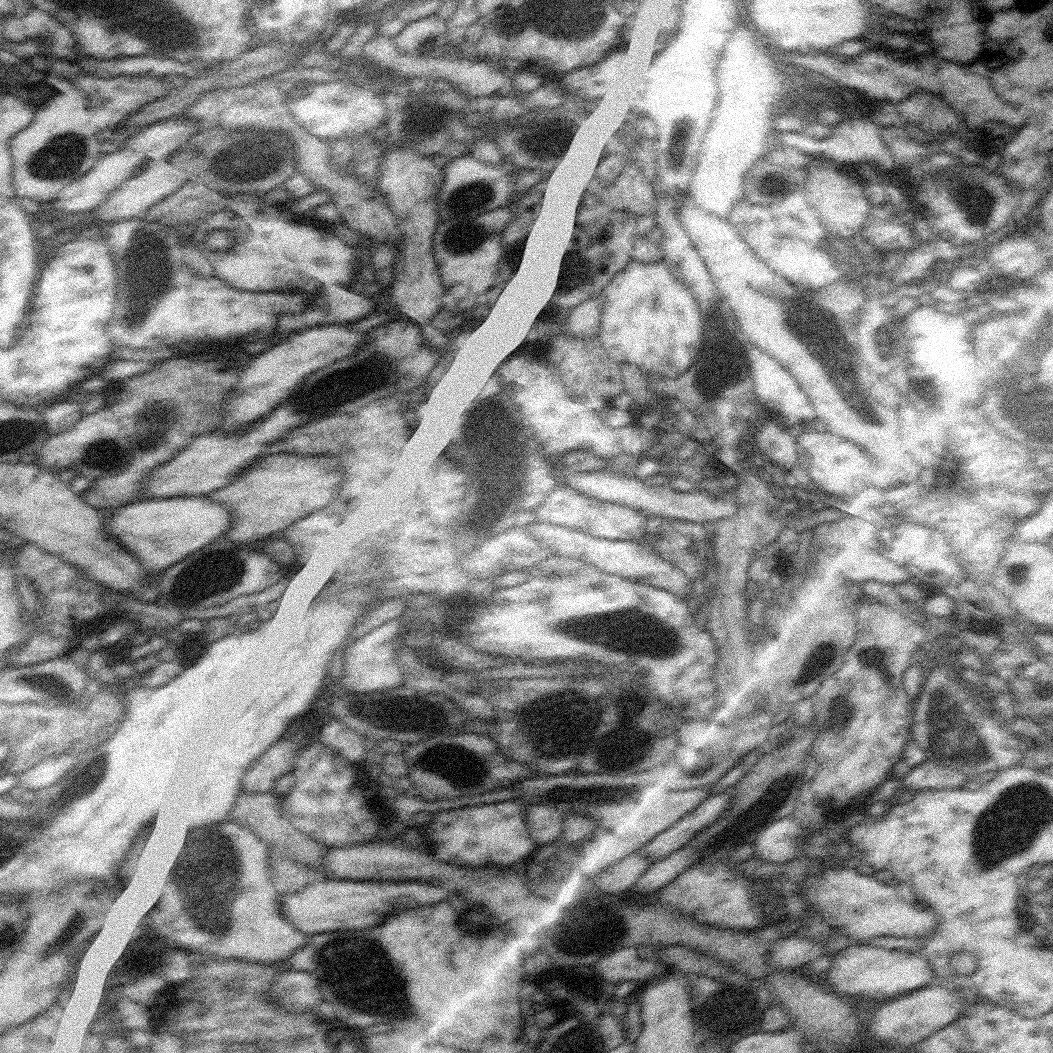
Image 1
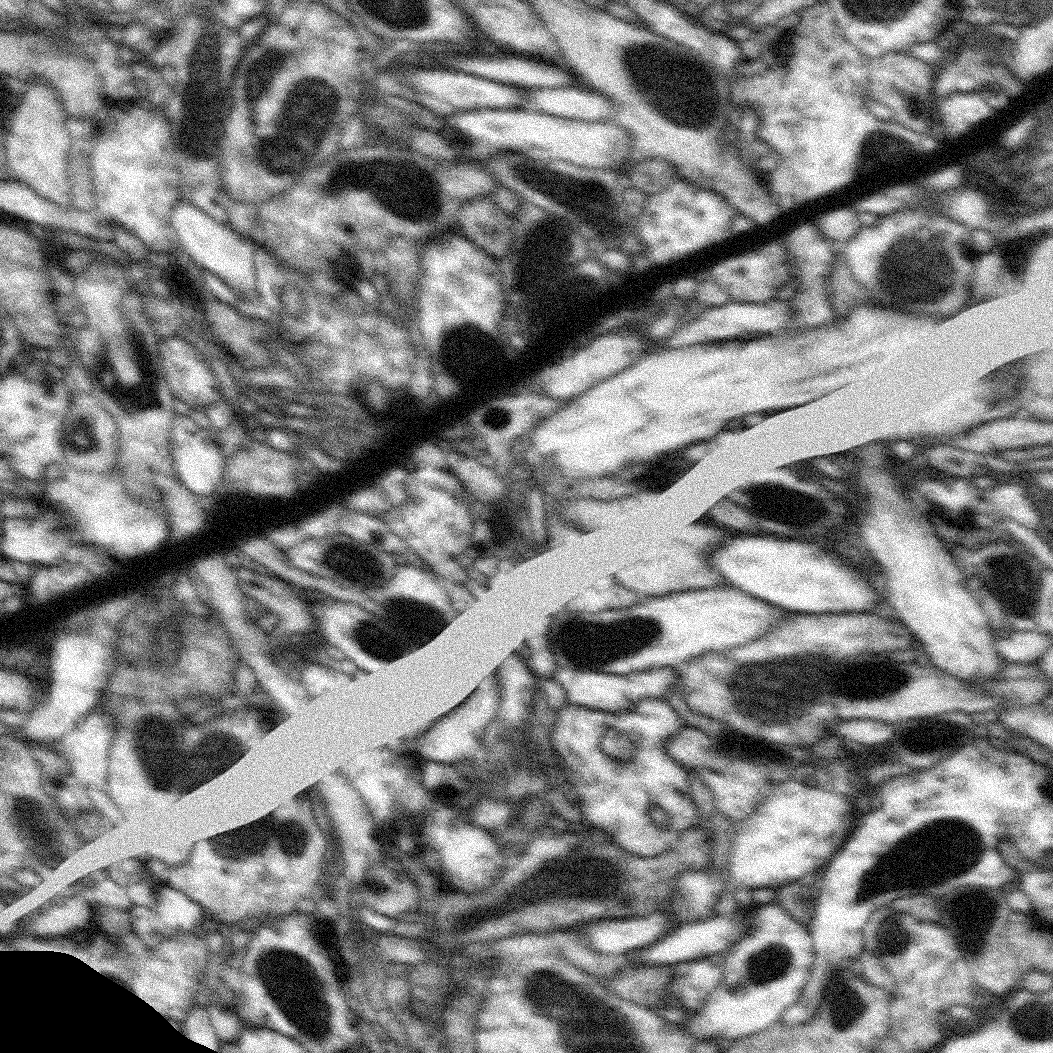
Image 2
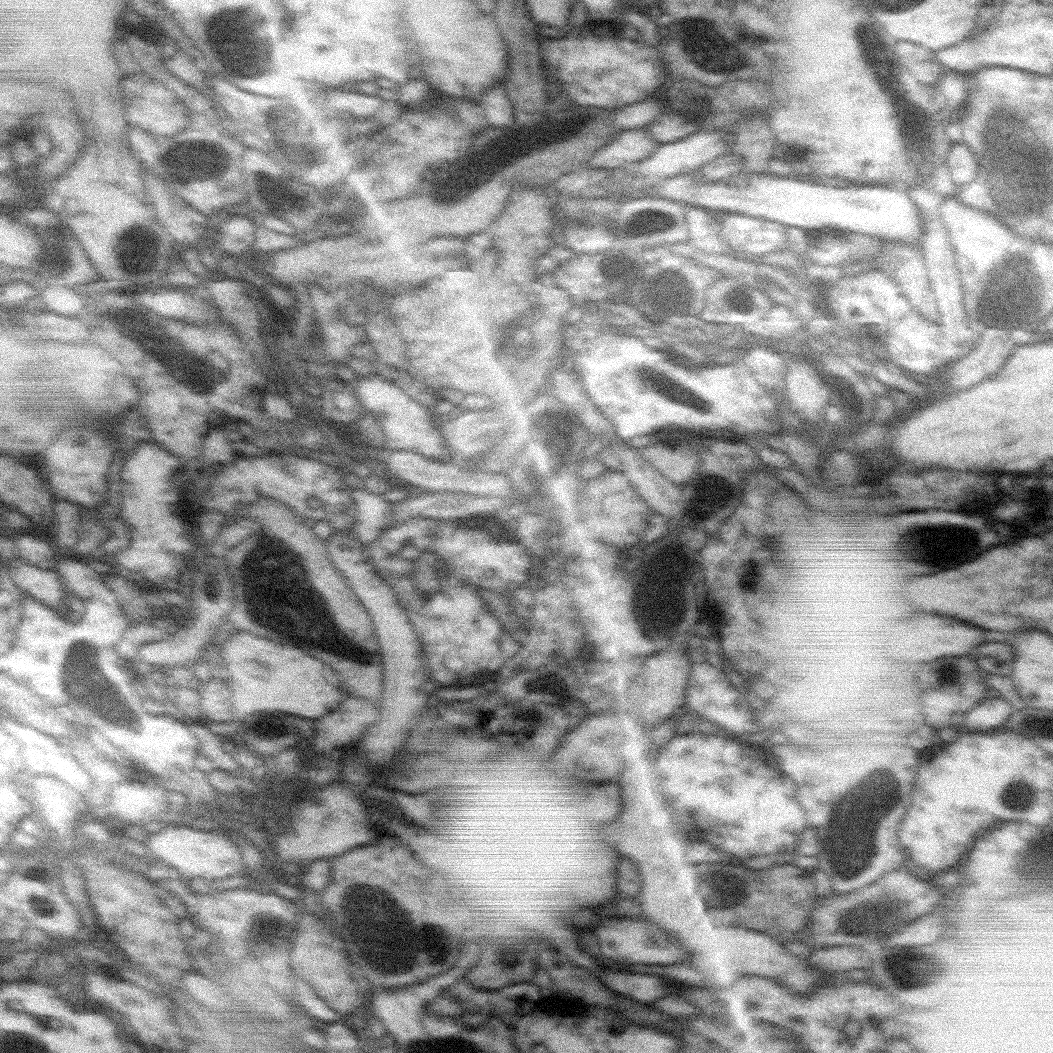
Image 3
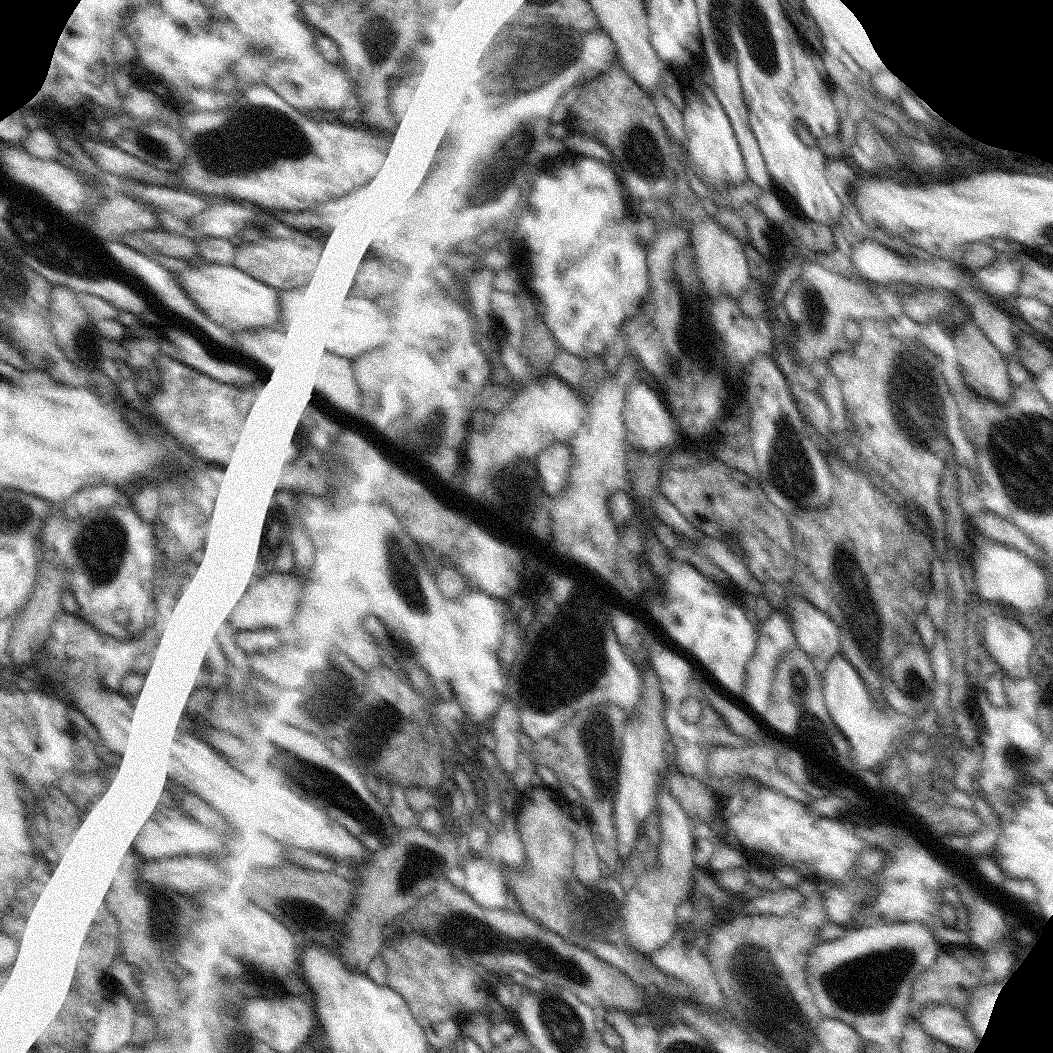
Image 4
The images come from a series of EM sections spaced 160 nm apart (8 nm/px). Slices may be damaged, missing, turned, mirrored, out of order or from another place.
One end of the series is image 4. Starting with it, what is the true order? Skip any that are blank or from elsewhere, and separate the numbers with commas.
4, 3, 1, 2

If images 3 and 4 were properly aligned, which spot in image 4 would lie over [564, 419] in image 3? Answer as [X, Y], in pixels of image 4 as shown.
[533, 673]

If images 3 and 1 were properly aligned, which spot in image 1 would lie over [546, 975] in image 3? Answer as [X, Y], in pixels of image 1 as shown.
[399, 43]

